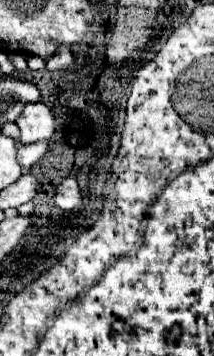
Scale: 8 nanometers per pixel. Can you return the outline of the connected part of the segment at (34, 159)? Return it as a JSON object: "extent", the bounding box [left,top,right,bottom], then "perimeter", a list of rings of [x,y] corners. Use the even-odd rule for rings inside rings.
{"extent":[17,141,49,170],"perimeter":[[[38,141],[29,145],[20,145],[17,148],[17,162],[23,170],[31,170],[49,149],[48,142]]]}

